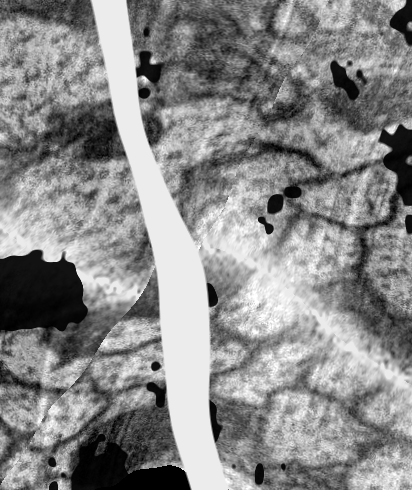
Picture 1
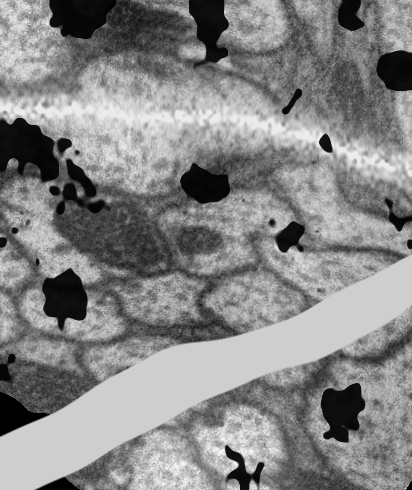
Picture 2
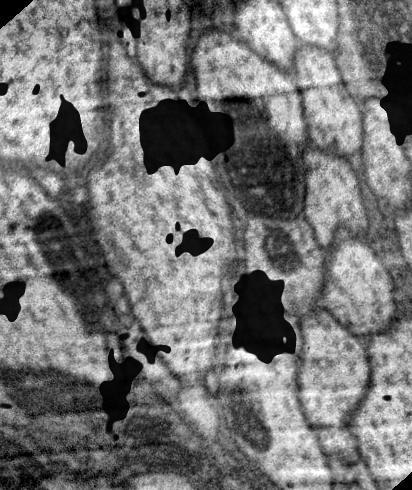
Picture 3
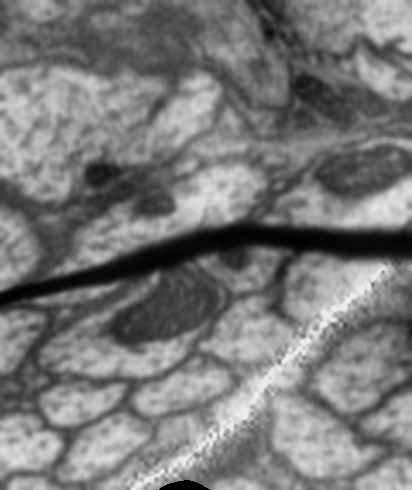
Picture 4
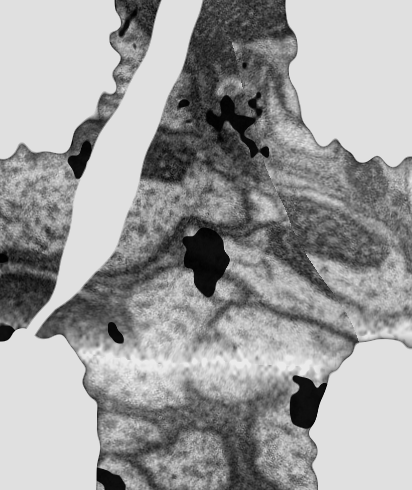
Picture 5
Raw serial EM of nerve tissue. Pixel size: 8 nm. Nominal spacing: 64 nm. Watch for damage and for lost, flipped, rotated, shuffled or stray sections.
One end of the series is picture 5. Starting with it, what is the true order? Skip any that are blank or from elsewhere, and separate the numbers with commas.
5, 1, 4, 2, 3

